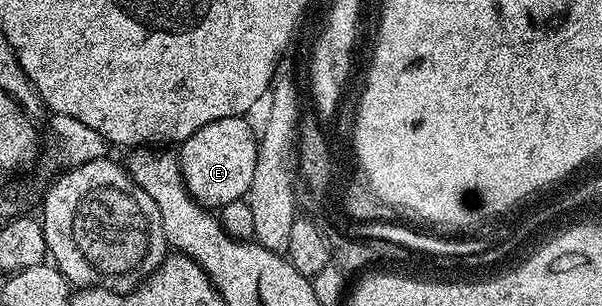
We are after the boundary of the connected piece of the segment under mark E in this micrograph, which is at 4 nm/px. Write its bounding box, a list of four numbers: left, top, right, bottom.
[178,116,259,211]

